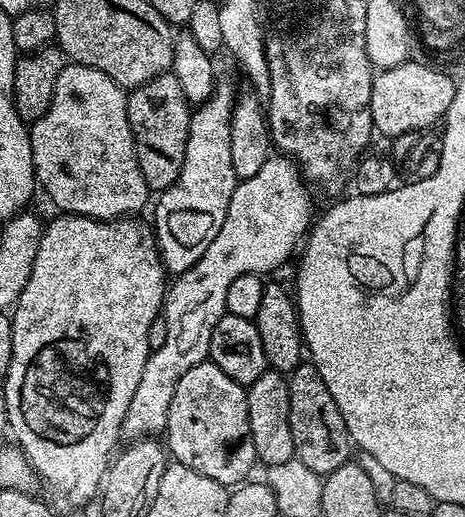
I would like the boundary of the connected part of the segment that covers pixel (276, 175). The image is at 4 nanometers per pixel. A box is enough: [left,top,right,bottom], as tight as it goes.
[121,155,313,439]

